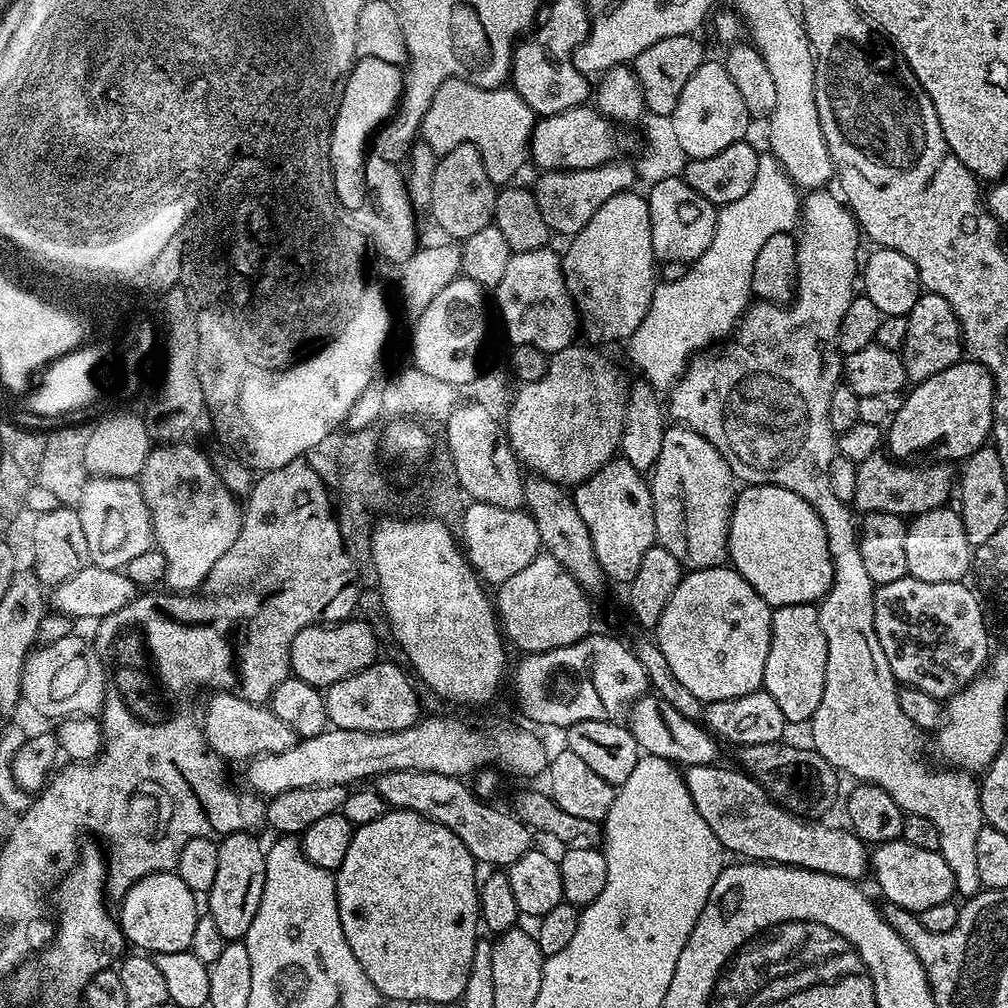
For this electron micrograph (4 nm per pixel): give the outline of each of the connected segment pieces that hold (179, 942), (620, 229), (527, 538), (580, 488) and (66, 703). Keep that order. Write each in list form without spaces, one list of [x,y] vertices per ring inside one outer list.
[[[175,871],[155,872],[134,882],[134,886],[130,886],[130,890],[118,904],[118,923],[125,941],[144,954],[189,951],[198,915],[196,900],[197,893],[192,892],[190,886],[186,886],[186,882],[182,882]]]
[[[636,190],[614,194],[607,202],[598,206],[594,218],[582,226],[582,230],[567,241],[568,249],[563,249],[564,281],[572,295],[572,303],[578,313],[578,324],[592,340],[600,344],[612,344],[615,340],[627,341],[638,330],[646,312],[650,310],[652,295],[658,283],[658,261],[650,238],[650,210],[647,199]]]
[[[475,502],[469,503],[465,510],[462,548],[469,564],[476,569],[476,575],[493,586],[504,584],[506,578],[514,578],[518,570],[530,566],[530,562],[534,562],[534,558],[542,552],[538,526],[527,511]]]
[[[613,458],[597,470],[588,480],[575,485],[571,493],[586,530],[590,530],[590,542],[594,542],[594,554],[609,581],[617,580],[621,586],[632,583],[634,574],[642,567],[642,557],[657,543],[654,522],[654,502],[649,481],[634,470],[630,462]]]
[[[79,634],[33,647],[24,662],[20,695],[36,712],[55,718],[92,718],[104,707],[106,669],[95,647]]]

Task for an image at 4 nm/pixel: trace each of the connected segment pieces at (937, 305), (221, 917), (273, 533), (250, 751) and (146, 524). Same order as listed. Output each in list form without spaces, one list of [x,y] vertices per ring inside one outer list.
[[[925,291],[914,302],[908,312],[908,326],[906,328],[906,342],[902,349],[904,369],[909,381],[919,382],[954,366],[962,359],[962,337],[960,323],[946,298],[938,294]]]
[[[232,832],[219,841],[218,871],[214,877],[214,886],[206,894],[208,900],[207,915],[214,918],[218,931],[224,935],[225,941],[243,941],[250,930],[250,922],[254,922],[254,914],[258,914],[258,902],[262,902],[262,886],[266,886],[266,848],[256,841],[257,837],[251,832]]]
[[[307,459],[286,462],[286,466],[255,477],[251,492],[242,508],[243,520],[234,546],[223,554],[209,572],[206,581],[208,592],[238,592],[245,585],[273,586],[281,582],[298,582],[319,590],[341,586],[354,571],[354,565],[343,545],[342,531],[334,511],[334,500],[323,477],[312,468]]]
[[[220,690],[209,695],[212,697],[204,708],[204,724],[202,720],[204,741],[221,760],[247,762],[258,756],[282,754],[293,748],[298,739],[296,732],[290,730],[290,726],[286,726],[282,718],[275,716],[271,707],[254,704],[239,694],[231,694],[231,691]]]
[[[88,478],[81,488],[81,500],[75,509],[82,522],[82,534],[86,534],[88,560],[93,565],[123,570],[136,555],[154,547],[151,516],[135,479]]]

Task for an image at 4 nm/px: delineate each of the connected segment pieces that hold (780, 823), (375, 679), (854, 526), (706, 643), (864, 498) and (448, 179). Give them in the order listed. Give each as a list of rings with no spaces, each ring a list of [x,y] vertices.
[[[719,763],[687,766],[682,775],[698,814],[714,830],[725,853],[737,852],[748,862],[788,864],[857,882],[870,872],[870,848],[847,827],[826,826],[818,820],[795,816],[768,797],[759,779],[742,770],[720,768]]]
[[[377,662],[331,684],[324,692],[329,725],[342,730],[401,732],[417,723],[422,716],[420,700],[405,672],[396,664]]]
[[[832,190],[809,191],[802,200],[802,223],[798,228],[796,242],[794,299],[787,306],[753,303],[741,316],[731,336],[719,346],[699,353],[670,389],[670,416],[676,419],[673,421],[702,434],[713,444],[718,454],[726,458],[737,481],[745,485],[782,486],[798,494],[798,498],[810,502],[818,518],[822,518],[832,555],[834,578],[832,589],[818,604],[822,634],[826,634],[828,649],[822,702],[818,702],[818,710],[810,721],[811,747],[845,777],[853,776],[853,781],[876,784],[886,790],[886,794],[898,802],[905,814],[930,818],[938,830],[938,851],[942,858],[946,858],[954,874],[956,891],[961,897],[967,898],[975,896],[982,888],[976,862],[978,830],[986,827],[980,805],[980,785],[963,770],[931,768],[920,761],[922,733],[914,726],[914,722],[910,722],[910,718],[906,718],[906,714],[902,714],[902,706],[898,706],[898,683],[890,670],[878,634],[875,633],[874,585],[870,574],[866,574],[866,566],[862,566],[858,520],[855,520],[857,517],[853,509],[841,502],[830,487],[830,462],[838,454],[838,440],[830,426],[830,398],[842,380],[838,330],[842,326],[842,318],[846,318],[852,297],[858,292],[862,229],[847,203],[835,191],[828,191]]]
[[[731,566],[689,571],[654,629],[667,665],[694,698],[707,702],[761,691],[766,654],[770,654],[772,610]]]
[[[877,450],[861,464],[857,464],[858,482],[854,485],[851,507],[857,513],[881,512],[911,518],[926,514],[926,510],[945,507],[954,496],[954,468],[948,462],[928,462],[923,466],[909,466]]]
[[[459,144],[437,159],[427,207],[432,208],[432,220],[448,235],[445,237],[463,242],[470,234],[482,230],[482,226],[493,223],[497,191],[490,174],[486,174],[480,151],[472,144]]]

